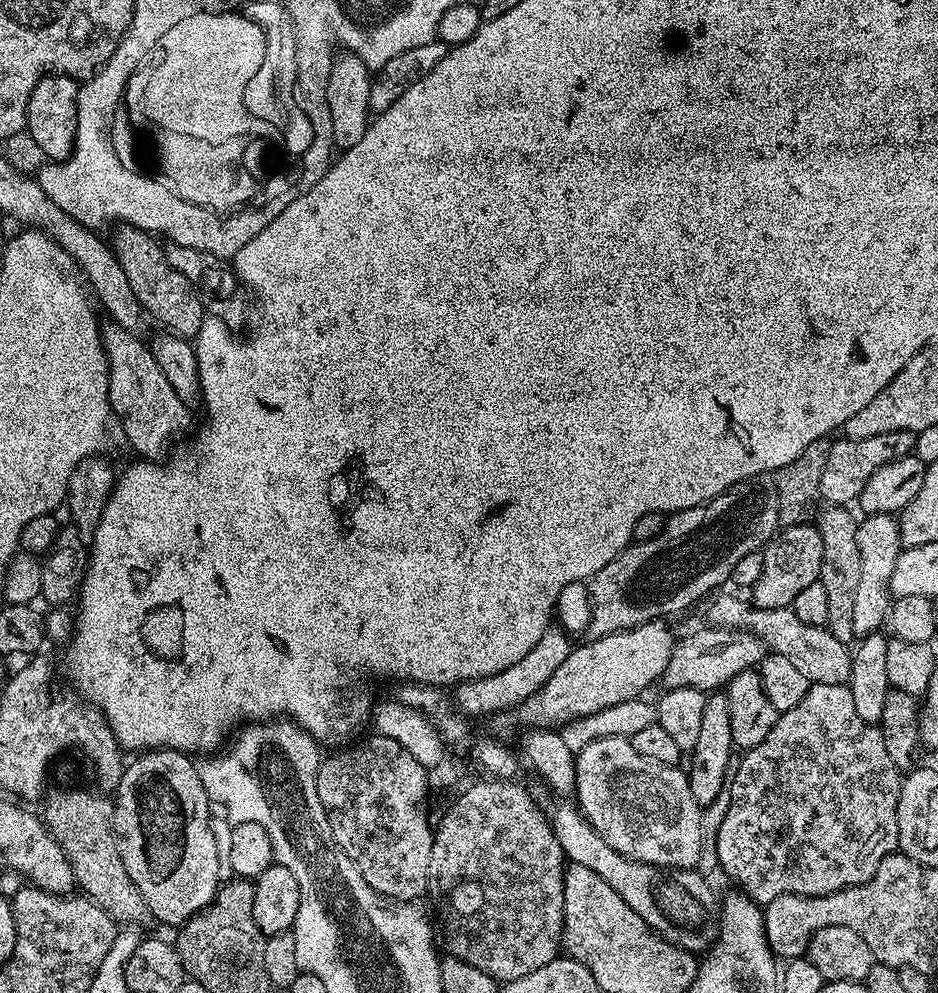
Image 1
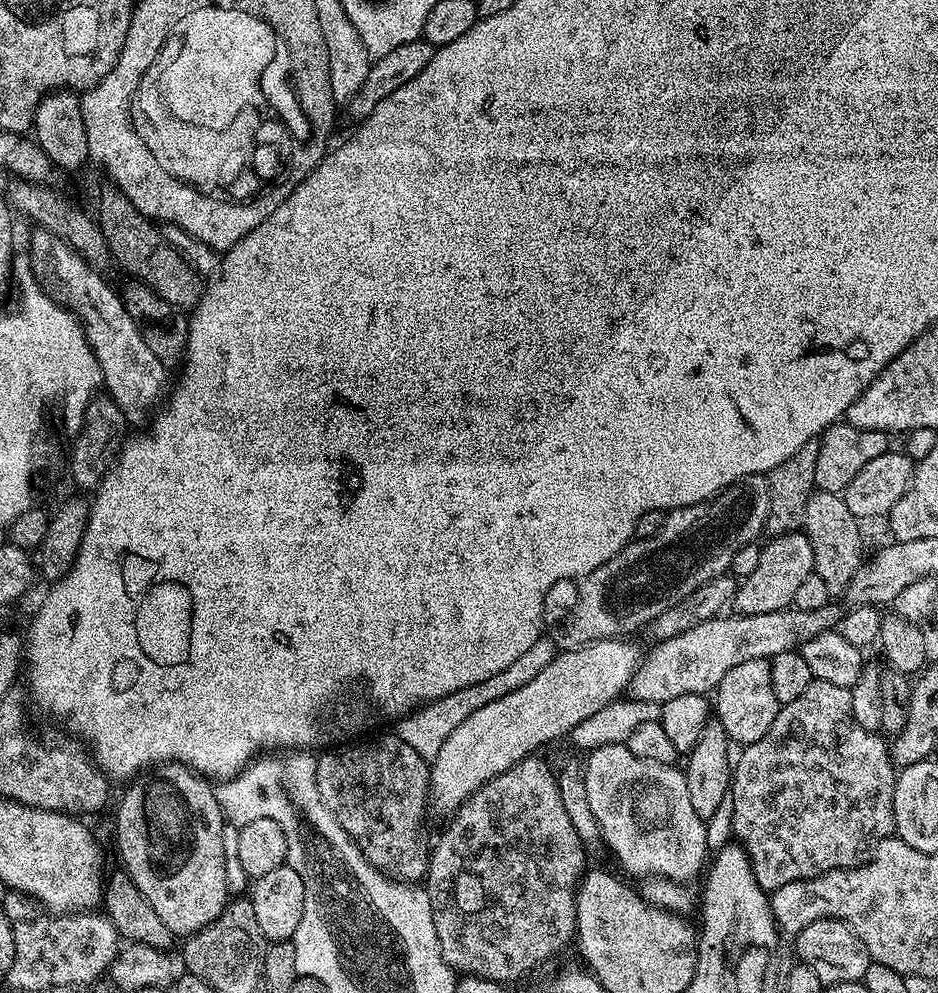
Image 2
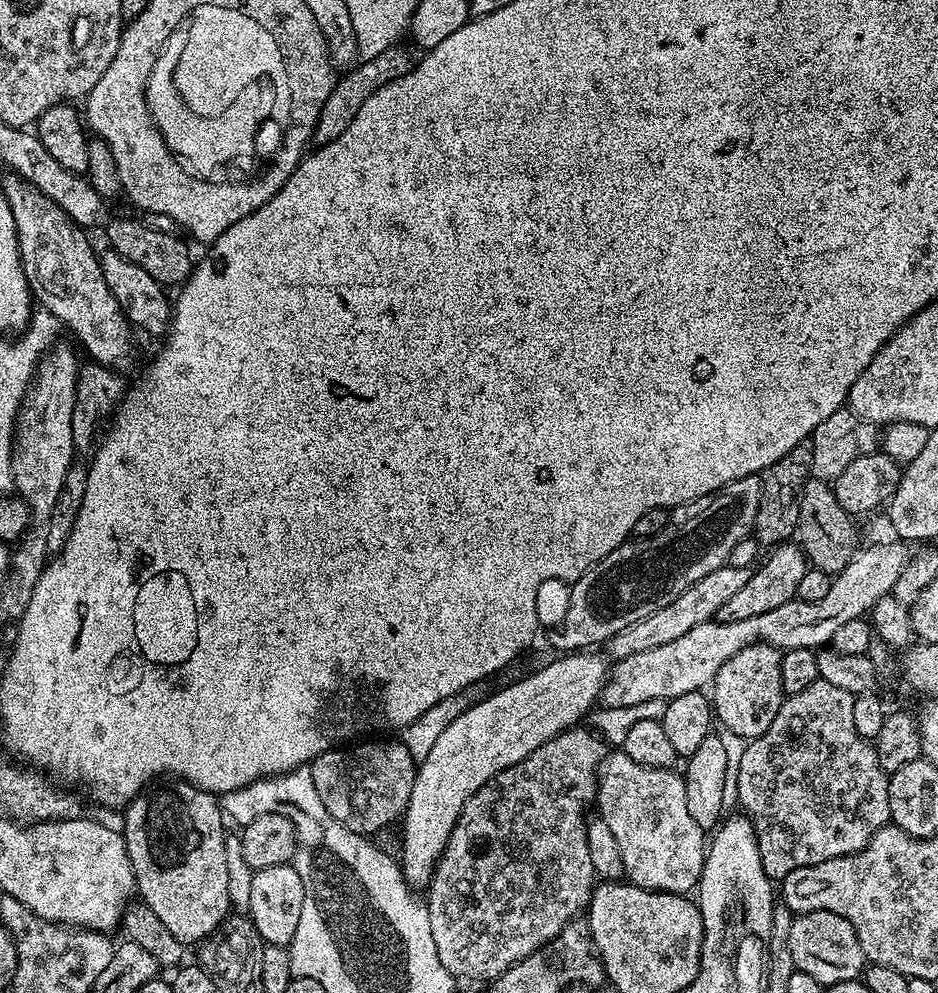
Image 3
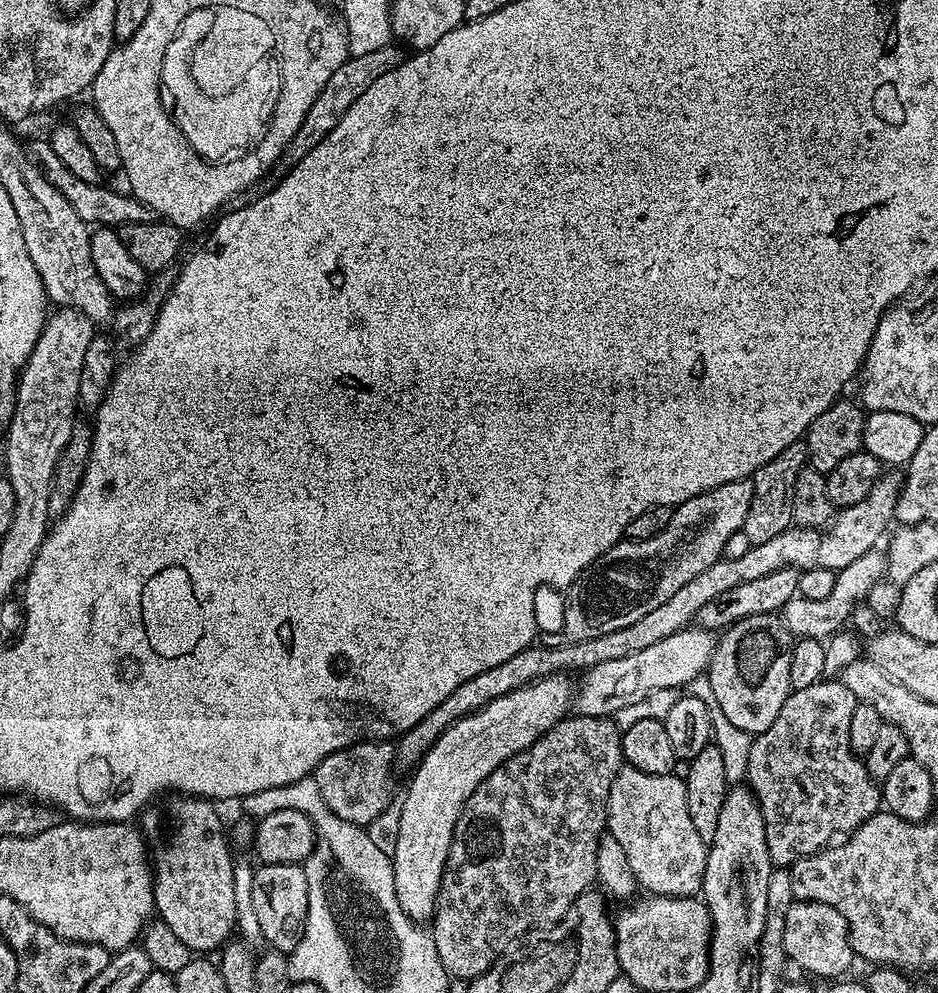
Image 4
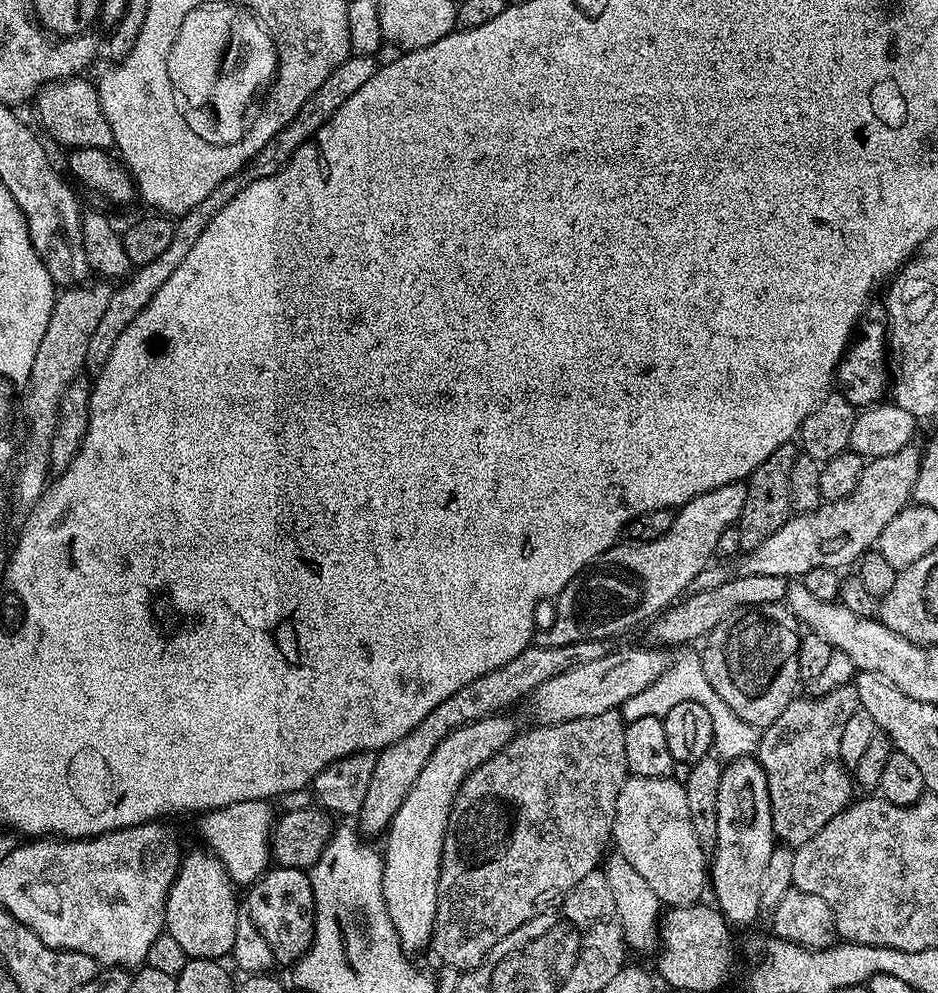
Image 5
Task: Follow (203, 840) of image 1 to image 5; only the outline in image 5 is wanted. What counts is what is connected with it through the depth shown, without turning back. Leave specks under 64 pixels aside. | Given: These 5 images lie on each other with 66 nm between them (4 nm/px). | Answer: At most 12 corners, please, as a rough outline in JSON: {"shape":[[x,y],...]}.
{"shape":[[207,850],[183,857],[164,907],[189,958],[234,946],[237,889]]}

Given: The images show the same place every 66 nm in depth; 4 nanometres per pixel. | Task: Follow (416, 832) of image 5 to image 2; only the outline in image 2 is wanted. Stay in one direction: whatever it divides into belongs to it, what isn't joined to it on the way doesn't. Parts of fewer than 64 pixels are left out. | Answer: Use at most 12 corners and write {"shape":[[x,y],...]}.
{"shape":[[628,638],[557,651],[430,762],[447,817],[628,692]]}

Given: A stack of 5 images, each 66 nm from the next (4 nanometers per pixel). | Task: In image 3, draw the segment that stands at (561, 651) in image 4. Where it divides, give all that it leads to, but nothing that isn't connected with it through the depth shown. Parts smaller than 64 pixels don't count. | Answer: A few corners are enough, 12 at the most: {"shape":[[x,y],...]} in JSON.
{"shape":[[727,563],[606,641],[613,661],[666,646],[750,582]]}

